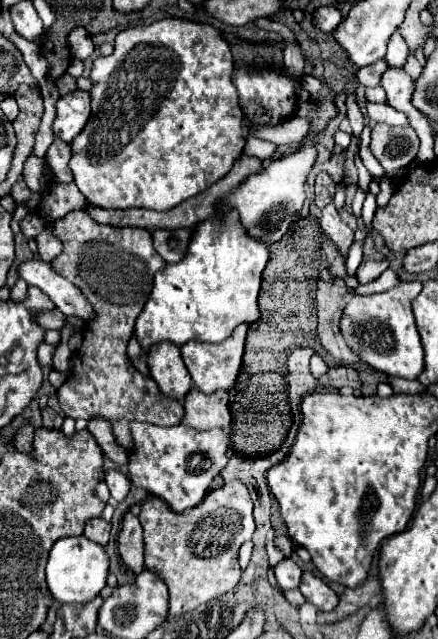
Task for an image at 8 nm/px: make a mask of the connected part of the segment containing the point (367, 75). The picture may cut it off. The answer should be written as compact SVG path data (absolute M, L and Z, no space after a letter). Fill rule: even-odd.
M385 59L373 63L373 65L367 65L363 69L359 69L357 73L357 79L363 87L377 87L381 83L381 75L385 73L385 69L389 67L389 63Z

